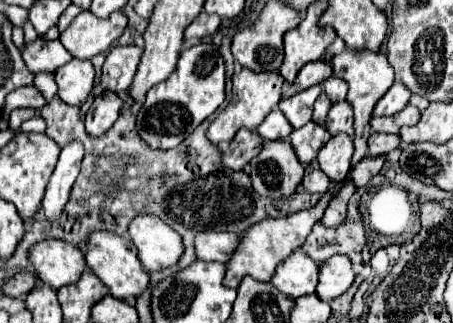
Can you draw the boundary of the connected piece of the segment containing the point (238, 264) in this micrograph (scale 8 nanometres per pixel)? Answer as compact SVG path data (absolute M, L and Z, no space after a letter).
M337 188L325 192L325 196L321 198L321 202L315 208L299 210L299 212L283 216L283 218L269 218L265 222L257 222L255 226L249 226L247 232L241 234L241 242L235 248L235 254L233 254L231 262L227 262L227 274L223 278L223 286L237 288L243 276L251 276L251 278L255 278L259 282L269 282L271 276L275 274L275 266L281 260L285 260L297 246L303 246L303 242L309 236L313 224L323 218L327 202L329 202L329 198L333 196L335 190Z

